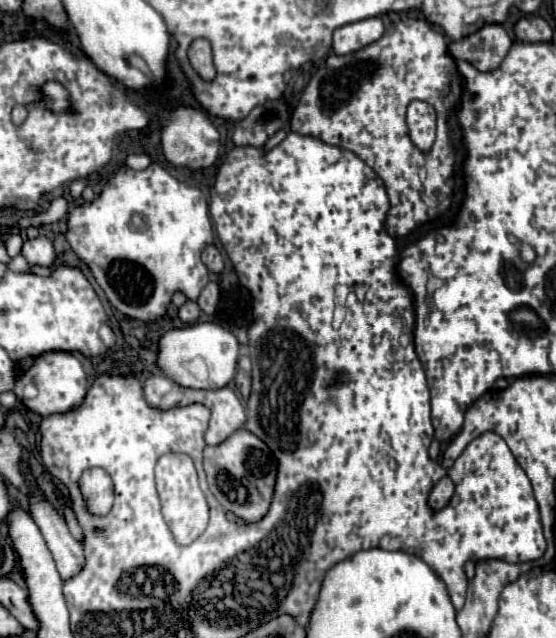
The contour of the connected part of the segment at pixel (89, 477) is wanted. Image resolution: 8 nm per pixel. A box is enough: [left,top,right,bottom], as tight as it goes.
[79,467,113,515]

